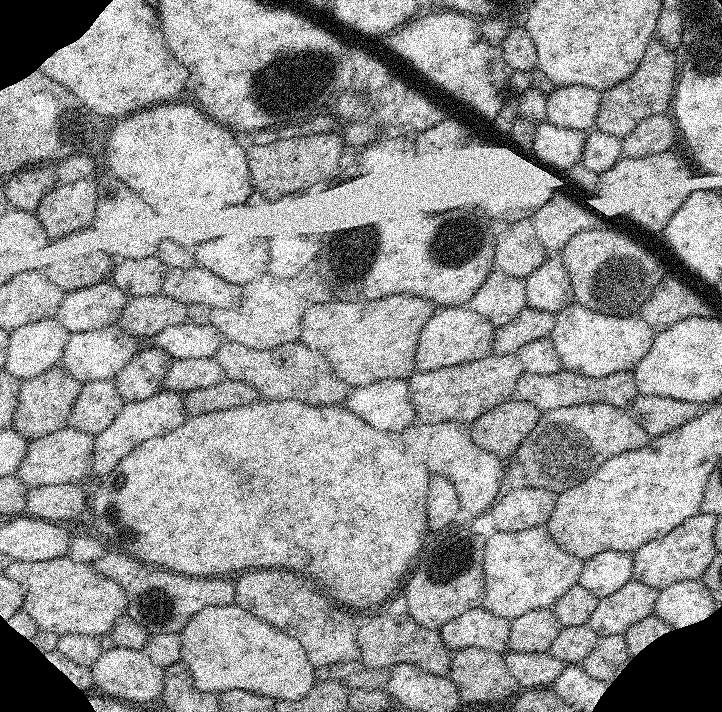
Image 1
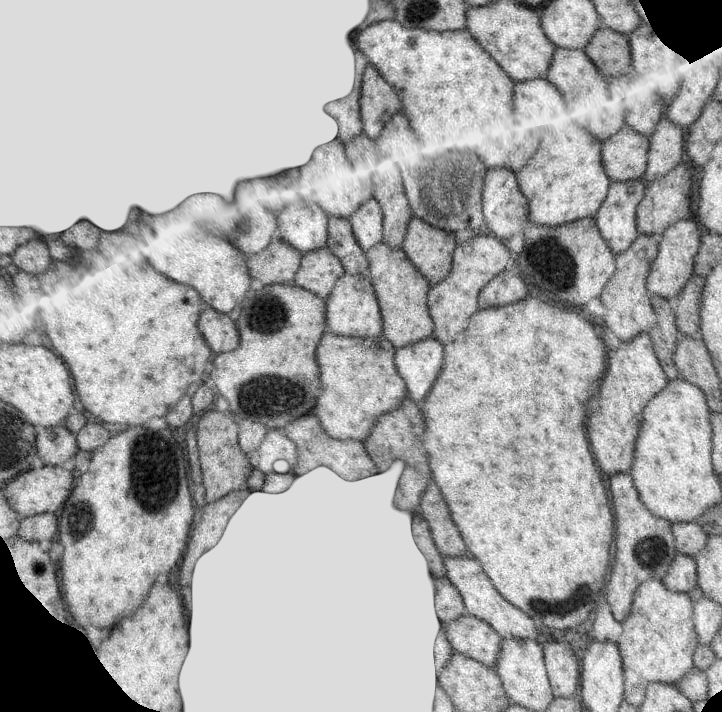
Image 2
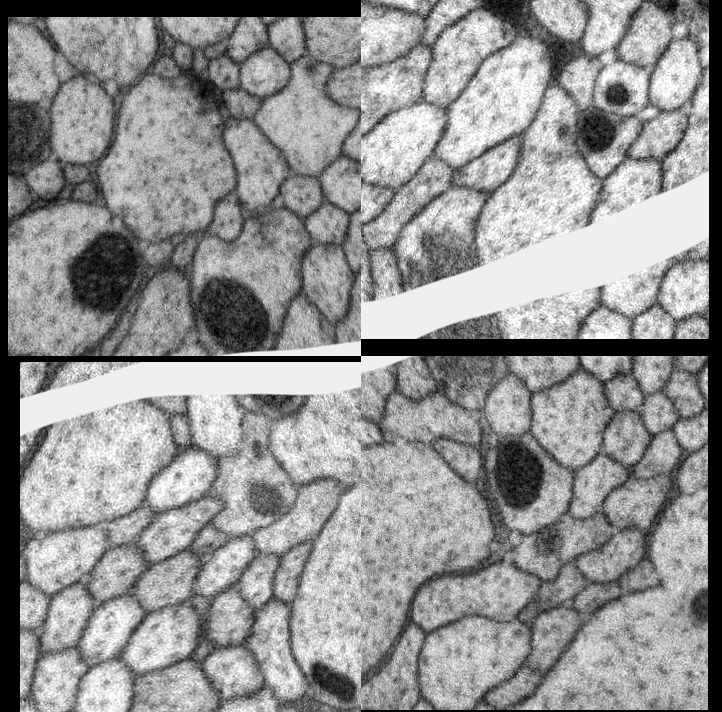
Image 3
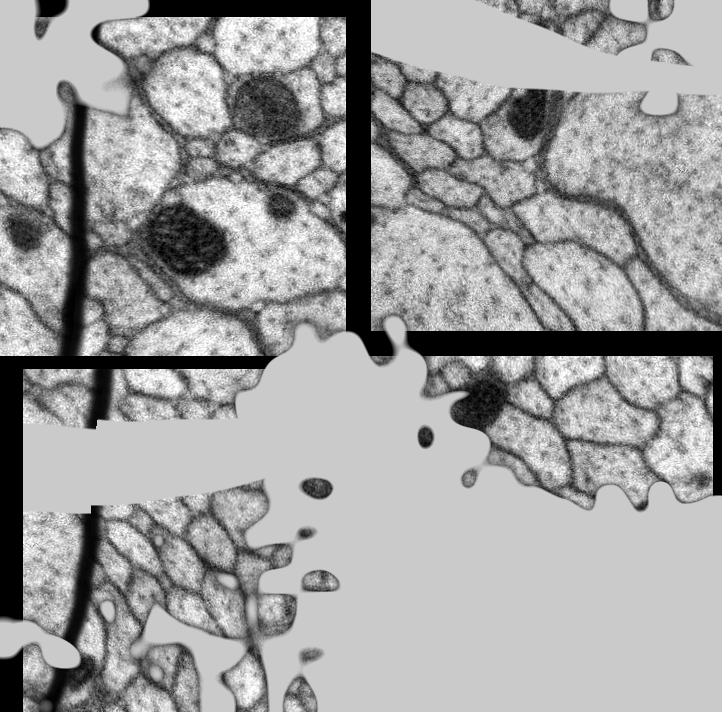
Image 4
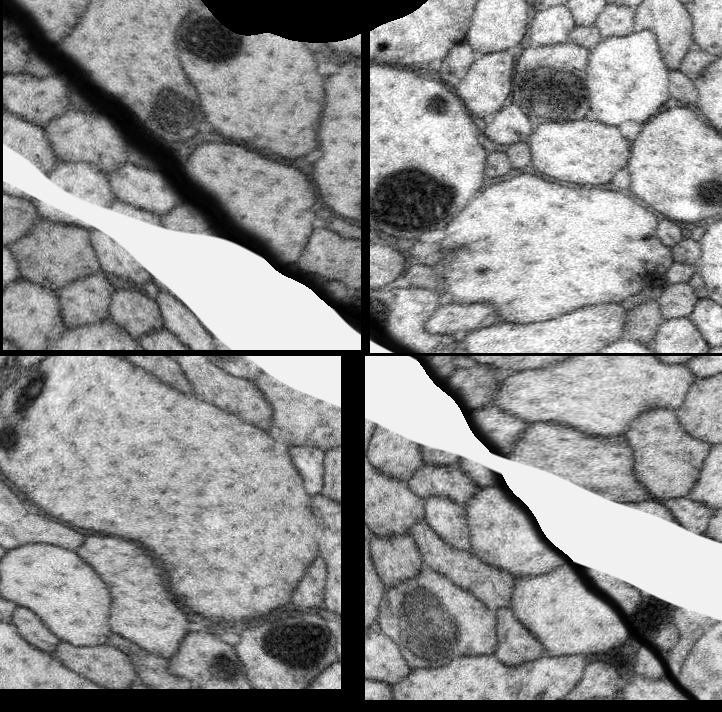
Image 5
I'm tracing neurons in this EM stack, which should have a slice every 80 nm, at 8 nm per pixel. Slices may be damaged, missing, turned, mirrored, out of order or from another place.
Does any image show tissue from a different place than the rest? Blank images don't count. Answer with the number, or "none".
none

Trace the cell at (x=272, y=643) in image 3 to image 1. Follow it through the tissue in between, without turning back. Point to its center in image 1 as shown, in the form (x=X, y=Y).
(x=135, y=426)

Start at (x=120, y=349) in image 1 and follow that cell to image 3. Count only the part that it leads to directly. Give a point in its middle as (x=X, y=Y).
(x=164, y=643)

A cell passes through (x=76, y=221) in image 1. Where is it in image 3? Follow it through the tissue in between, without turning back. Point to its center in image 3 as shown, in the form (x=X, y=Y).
(x=28, y=608)

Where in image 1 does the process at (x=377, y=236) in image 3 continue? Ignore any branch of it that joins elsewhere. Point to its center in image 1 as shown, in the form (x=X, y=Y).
(x=564, y=388)

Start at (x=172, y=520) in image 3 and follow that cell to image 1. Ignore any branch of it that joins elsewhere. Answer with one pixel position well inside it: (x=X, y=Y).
(x=199, y=286)

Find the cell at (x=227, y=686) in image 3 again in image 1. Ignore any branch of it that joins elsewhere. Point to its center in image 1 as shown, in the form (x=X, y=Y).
(x=99, y=406)

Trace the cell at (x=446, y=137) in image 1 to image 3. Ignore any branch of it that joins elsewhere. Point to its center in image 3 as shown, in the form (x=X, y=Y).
(x=230, y=218)

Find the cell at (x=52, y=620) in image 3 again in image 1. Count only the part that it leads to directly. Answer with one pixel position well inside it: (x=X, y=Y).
(x=86, y=266)

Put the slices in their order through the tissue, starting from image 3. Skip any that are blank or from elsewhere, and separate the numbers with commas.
3, 5, 4, 2, 1

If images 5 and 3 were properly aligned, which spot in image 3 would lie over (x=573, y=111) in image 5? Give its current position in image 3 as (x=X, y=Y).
(x=41, y=119)

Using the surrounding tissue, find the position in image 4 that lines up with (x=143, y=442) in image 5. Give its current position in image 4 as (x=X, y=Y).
(x=66, y=584)

